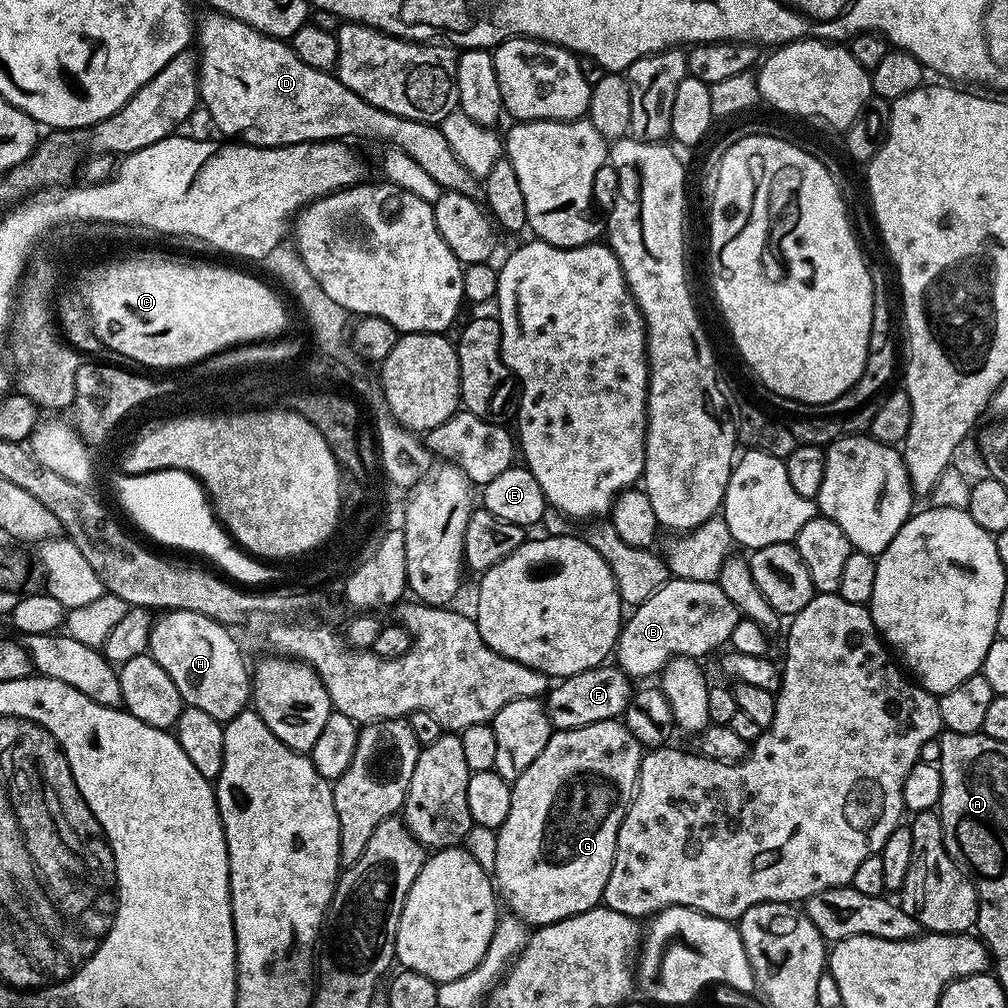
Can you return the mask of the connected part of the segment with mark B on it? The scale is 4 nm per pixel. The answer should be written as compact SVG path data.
M671 577L663 583L660 589L656 590L643 603L637 605L631 612L632 616L625 619L620 629L617 645L614 649L614 658L617 665L634 680L655 677L663 671L665 665L675 656L686 656L692 659L701 659L715 648L720 648L731 641L734 634L734 626L742 619L739 610L722 594L719 583L707 580L697 582L694 579L678 579Z

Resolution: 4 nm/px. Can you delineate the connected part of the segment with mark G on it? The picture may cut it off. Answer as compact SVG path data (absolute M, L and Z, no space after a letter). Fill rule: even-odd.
M619 719L606 722L594 722L590 726L578 726L565 732L553 731L552 737L546 742L546 750L526 766L524 773L512 784L512 797L510 798L510 814L506 814L506 822L495 833L496 836L496 872L494 868L494 883L499 895L509 904L511 915L523 920L525 925L539 926L541 924L553 924L559 920L570 918L574 914L582 914L586 910L597 907L603 901L606 882L610 878L610 870L616 853L618 842L618 826L622 826L622 818L626 810L632 804L632 798L636 795L636 783L638 782L638 770L642 745L636 741L634 734L630 734L628 727Z

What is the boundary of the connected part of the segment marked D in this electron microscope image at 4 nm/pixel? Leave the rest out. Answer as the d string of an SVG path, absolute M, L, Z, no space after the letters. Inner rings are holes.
M215 10L205 11L205 16L199 17L194 28L194 44L200 47L198 51L198 71L200 74L200 100L208 107L216 128L224 138L235 138L241 144L253 144L259 148L277 148L287 144L305 144L315 140L344 140L359 133L372 138L385 140L385 145L399 148L442 190L466 194L476 198L481 195L482 184L472 175L462 162L450 150L443 131L435 124L423 124L417 120L407 120L384 112L378 106L370 106L354 90L350 90L331 71L314 66L306 66L298 54L294 54L291 43L275 40L273 36L254 30L254 26L246 26L246 22L238 22L238 18L230 18L225 12Z

